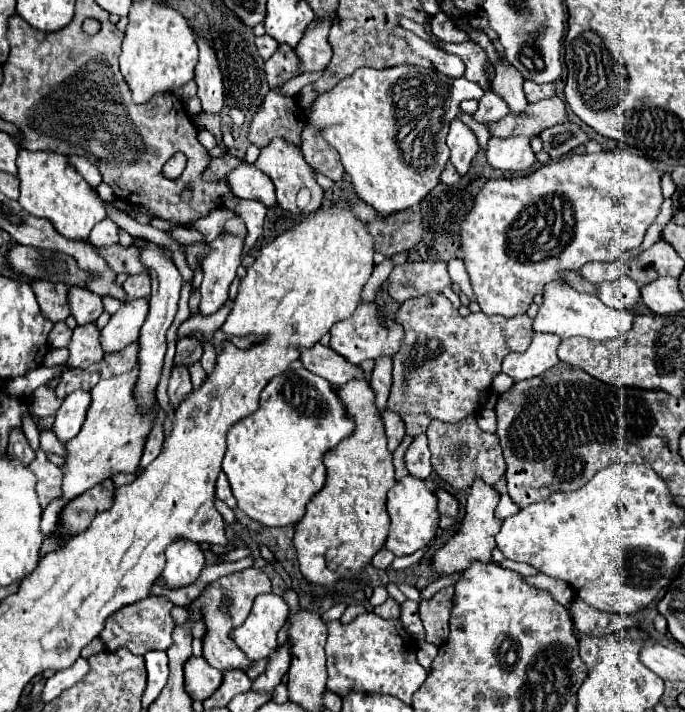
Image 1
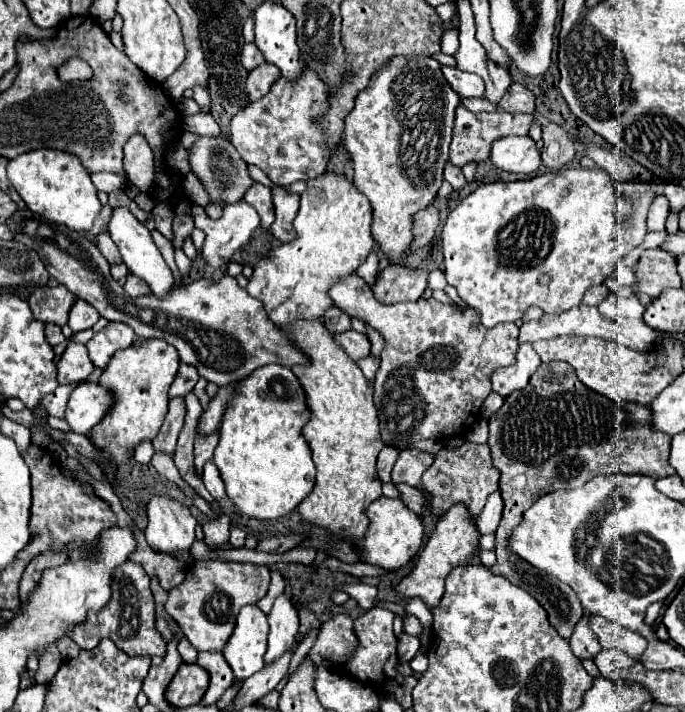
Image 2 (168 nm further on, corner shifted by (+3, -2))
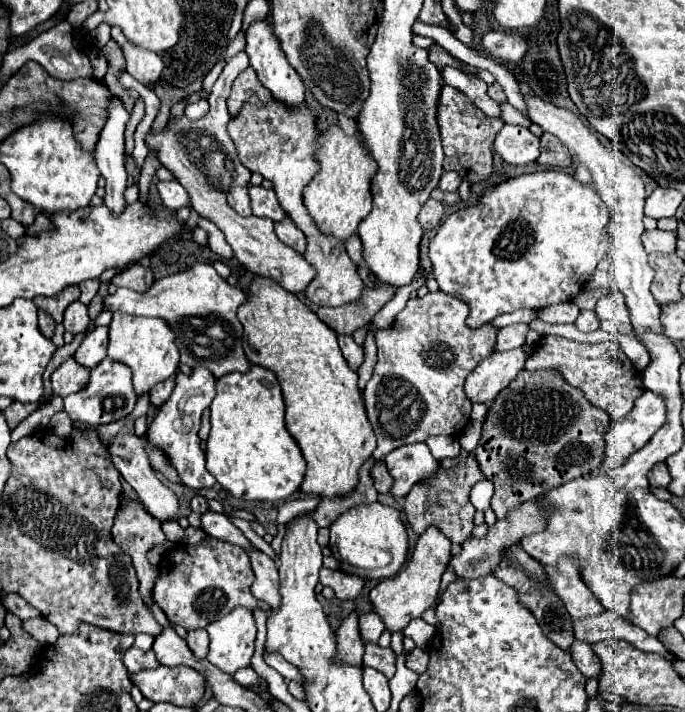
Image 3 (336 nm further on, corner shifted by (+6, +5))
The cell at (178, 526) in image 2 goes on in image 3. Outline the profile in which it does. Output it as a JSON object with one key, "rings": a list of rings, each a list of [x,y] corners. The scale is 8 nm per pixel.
{"rings":[[[119,434],[119,436],[115,436],[115,438],[109,442],[107,450],[109,450],[111,460],[113,460],[115,468],[119,470],[119,474],[133,486],[133,490],[139,494],[139,500],[143,502],[145,510],[147,510],[155,520],[159,520],[159,522],[173,522],[173,520],[179,518],[179,498],[177,498],[177,494],[175,494],[171,488],[163,486],[161,480],[157,478],[155,470],[153,470],[151,464],[149,464],[149,458],[147,458],[147,454],[145,454],[145,450],[143,450],[141,438],[133,436],[133,434]]]}

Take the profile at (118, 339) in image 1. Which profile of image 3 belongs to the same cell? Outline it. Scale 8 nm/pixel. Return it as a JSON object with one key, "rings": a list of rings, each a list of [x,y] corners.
{"rings":[[[95,326],[73,354],[75,360],[87,368],[95,368],[107,356],[107,338],[109,326]]]}

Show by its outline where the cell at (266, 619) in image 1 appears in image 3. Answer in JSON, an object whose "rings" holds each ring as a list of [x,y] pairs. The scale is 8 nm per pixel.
{"rings":[[[245,606],[233,608],[227,616],[207,626],[211,644],[207,660],[219,666],[227,674],[235,674],[239,668],[251,666],[255,652],[255,618]]]}

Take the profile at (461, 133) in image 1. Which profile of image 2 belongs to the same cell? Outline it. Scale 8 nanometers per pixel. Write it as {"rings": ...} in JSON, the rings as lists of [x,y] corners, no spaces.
{"rings":[[[446,163],[446,169],[444,169],[444,179],[454,187],[454,191],[462,189],[466,185],[466,179],[462,175],[462,169],[460,167],[454,167],[450,163]]]}

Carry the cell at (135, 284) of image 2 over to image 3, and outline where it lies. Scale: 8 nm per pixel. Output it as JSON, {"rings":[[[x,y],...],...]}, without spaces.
{"rings":[[[133,264],[129,268],[125,268],[123,272],[119,272],[113,280],[115,286],[123,286],[123,288],[131,288],[135,292],[145,292],[151,288],[151,284],[155,282],[151,268],[143,266],[143,264]]]}

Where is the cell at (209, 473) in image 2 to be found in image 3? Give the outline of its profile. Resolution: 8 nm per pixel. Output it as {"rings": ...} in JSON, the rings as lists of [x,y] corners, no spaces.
{"rings":[[[193,368],[189,376],[177,374],[177,384],[171,398],[161,406],[161,412],[149,426],[151,444],[165,450],[165,454],[171,458],[171,464],[177,468],[183,484],[193,490],[211,488],[215,484],[215,476],[211,476],[209,470],[205,468],[205,452],[201,450],[197,436],[201,414],[211,404],[213,396],[215,396],[215,376],[207,368]]]}

